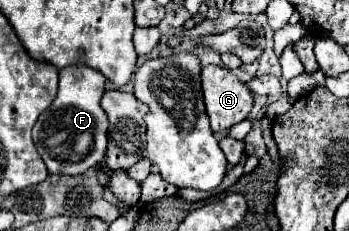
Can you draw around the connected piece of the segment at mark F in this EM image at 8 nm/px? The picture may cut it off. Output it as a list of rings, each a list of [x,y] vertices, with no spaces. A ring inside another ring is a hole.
[[[69,65],[59,71],[59,93],[33,127],[35,147],[49,173],[77,175],[97,165],[107,149],[107,115],[101,107],[105,77],[85,65]]]

